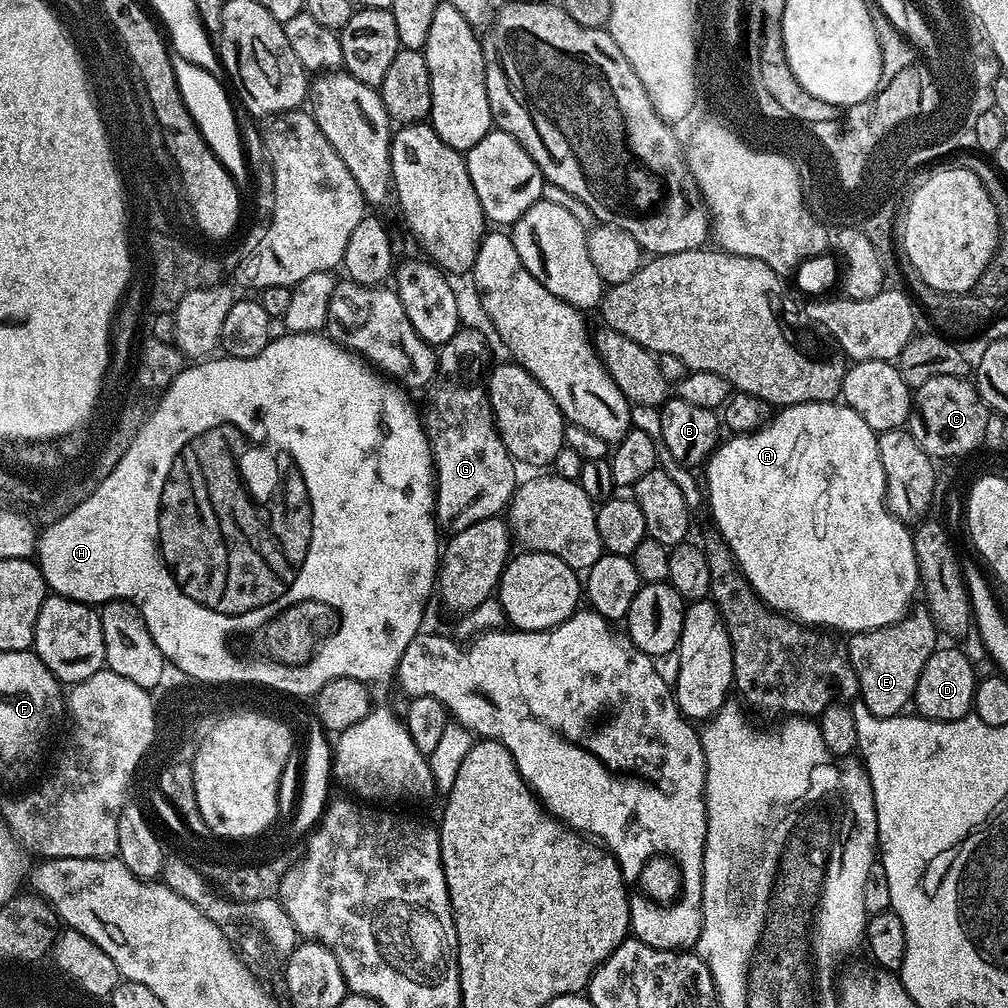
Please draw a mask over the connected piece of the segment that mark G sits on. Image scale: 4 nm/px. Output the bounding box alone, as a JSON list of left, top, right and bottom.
[423,326,518,534]

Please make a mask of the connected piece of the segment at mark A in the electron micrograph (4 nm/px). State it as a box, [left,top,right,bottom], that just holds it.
[703,400,920,634]

